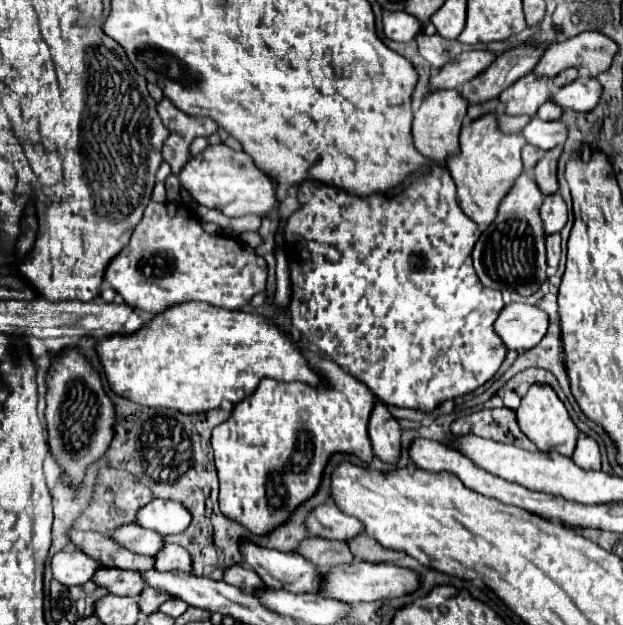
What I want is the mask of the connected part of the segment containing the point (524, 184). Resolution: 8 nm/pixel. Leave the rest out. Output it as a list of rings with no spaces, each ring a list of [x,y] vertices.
[[[522,172],[512,186],[512,190],[504,196],[498,208],[498,216],[494,222],[480,234],[472,260],[474,270],[480,282],[488,288],[496,290],[510,290],[522,296],[534,294],[546,282],[546,248],[544,248],[544,228],[540,220],[540,206],[542,206],[542,192],[534,178]]]

